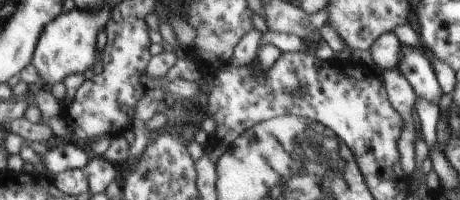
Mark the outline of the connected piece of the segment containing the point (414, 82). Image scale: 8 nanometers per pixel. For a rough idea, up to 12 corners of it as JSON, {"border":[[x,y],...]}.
{"border":[[403,45],[398,71],[416,96],[438,105],[444,92],[431,60]]}

